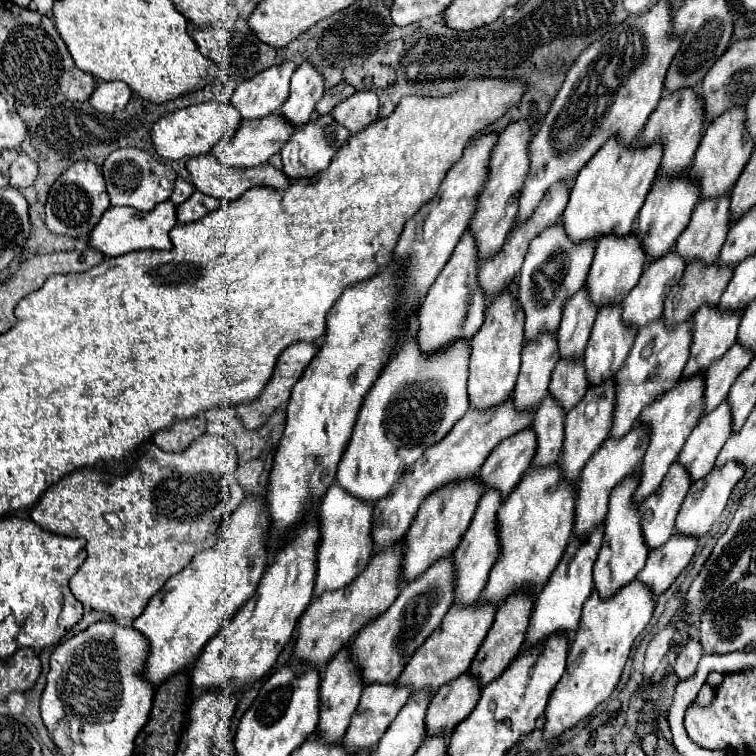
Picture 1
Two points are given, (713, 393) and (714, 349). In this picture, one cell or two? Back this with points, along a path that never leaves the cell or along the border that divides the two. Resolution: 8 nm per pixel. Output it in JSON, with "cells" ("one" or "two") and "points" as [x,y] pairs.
{"cells":"two","points":[[702,375],[712,367],[714,362],[720,362],[721,357],[737,342]]}

